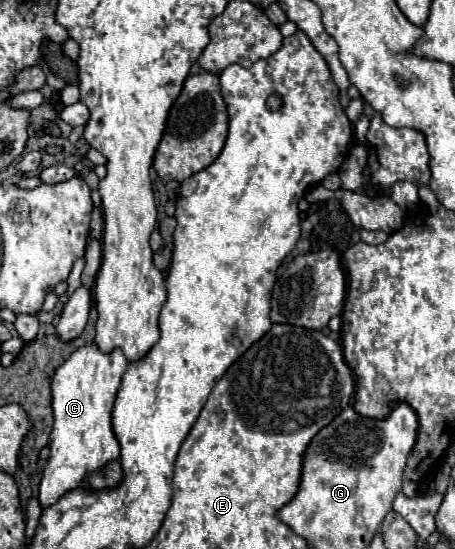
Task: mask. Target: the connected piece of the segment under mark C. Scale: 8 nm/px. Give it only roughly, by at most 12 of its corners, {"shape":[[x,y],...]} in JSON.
{"shape":[[96,344],[52,380],[42,508],[120,458],[112,406],[128,360]]}

